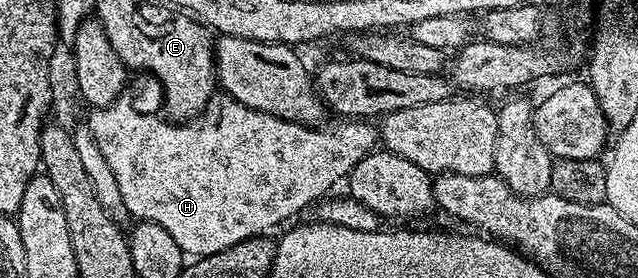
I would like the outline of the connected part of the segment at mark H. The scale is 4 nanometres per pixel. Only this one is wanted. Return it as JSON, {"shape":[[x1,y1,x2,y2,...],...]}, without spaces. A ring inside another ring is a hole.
{"shape":[[140,74,114,102,89,111,92,113,86,117,86,123,114,170,130,216,162,226,192,258,218,254,252,236,271,233,271,228,279,224,287,225,287,220,307,204,312,206,325,199,339,180,341,183,352,173,355,164,378,148,377,125,364,118,340,122,331,132,328,126,296,124,247,108,227,94,217,95,194,122,173,122,161,115,161,108,160,83,151,75]]}

